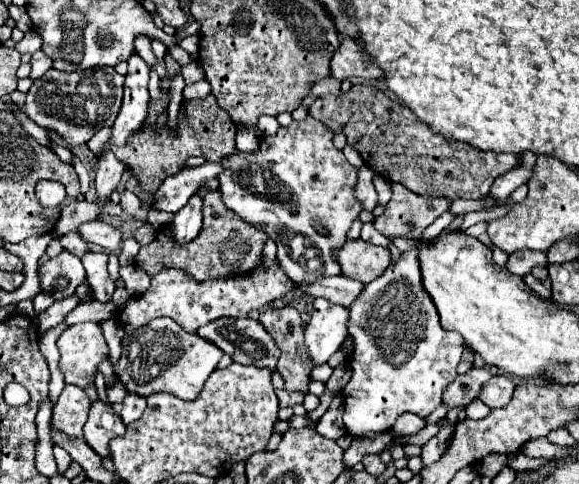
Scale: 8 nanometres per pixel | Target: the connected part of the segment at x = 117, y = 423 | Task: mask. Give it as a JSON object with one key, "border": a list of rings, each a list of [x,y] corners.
{"border":[[[97,401],[89,409],[89,419],[87,419],[83,431],[85,431],[85,441],[95,449],[97,455],[111,457],[109,441],[125,435],[125,425],[123,425],[121,417],[113,413],[111,405]]]}

